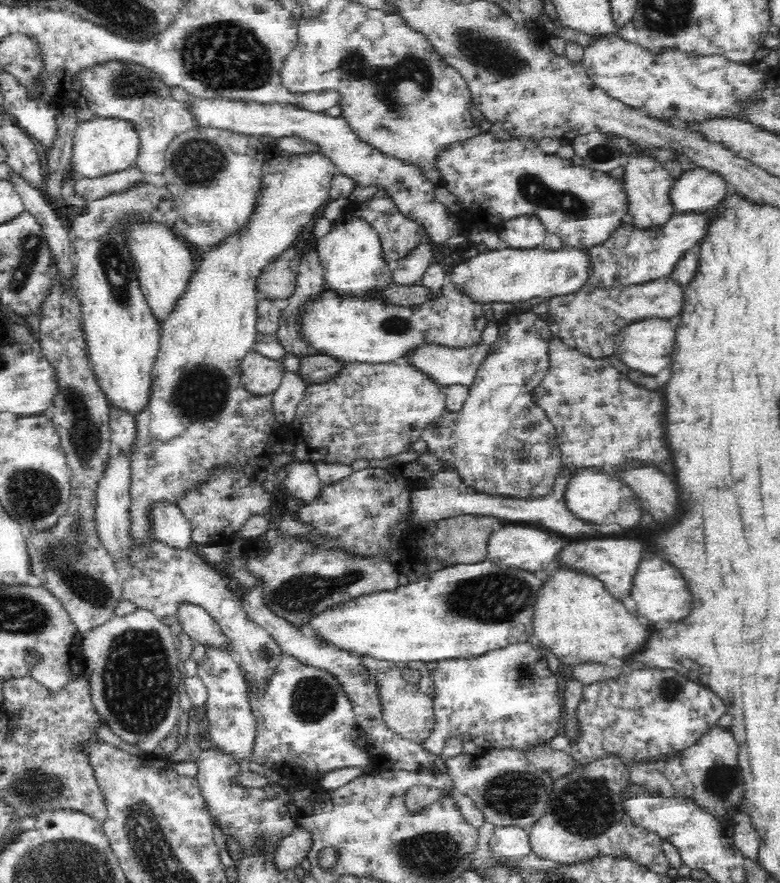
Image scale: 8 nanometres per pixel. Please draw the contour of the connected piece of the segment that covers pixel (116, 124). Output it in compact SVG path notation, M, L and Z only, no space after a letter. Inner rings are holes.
M92 116L77 124L70 167L77 177L96 178L120 172L135 164L140 145L139 132L131 120L114 116Z

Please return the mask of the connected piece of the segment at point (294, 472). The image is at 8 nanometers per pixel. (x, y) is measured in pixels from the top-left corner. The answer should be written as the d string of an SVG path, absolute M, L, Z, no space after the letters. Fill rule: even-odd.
M300 452L300 461L292 462L284 466L287 471L283 488L291 492L296 498L308 503L312 498L318 496L322 489L322 483L319 481L316 466L306 459Z

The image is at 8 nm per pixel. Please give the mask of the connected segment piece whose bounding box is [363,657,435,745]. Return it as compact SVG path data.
M363 657L370 668L370 673L378 677L378 685L382 692L382 707L387 727L397 736L422 745L433 732L435 715L433 714L433 698L418 689L417 684L411 684L402 677L402 670L395 662Z

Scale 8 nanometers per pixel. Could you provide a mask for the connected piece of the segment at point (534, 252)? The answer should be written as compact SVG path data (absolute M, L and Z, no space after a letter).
M562 245L560 248L538 247L530 250L496 249L480 254L478 258L455 264L448 280L478 302L512 302L514 304L540 296L547 300L580 290L590 284L594 257L584 248Z

